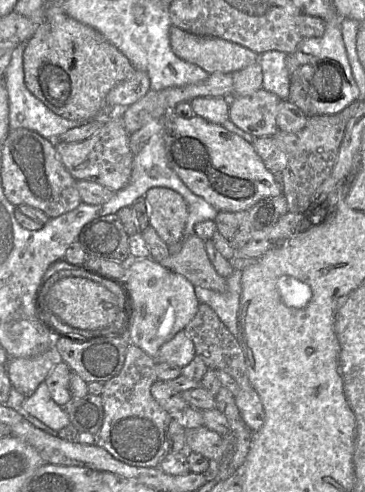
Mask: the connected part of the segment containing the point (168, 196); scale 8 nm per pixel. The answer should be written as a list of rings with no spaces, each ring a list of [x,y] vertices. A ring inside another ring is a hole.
[[[153,187],[144,199],[150,209],[150,226],[159,237],[167,245],[182,240],[188,218],[188,206],[183,196],[167,187]]]

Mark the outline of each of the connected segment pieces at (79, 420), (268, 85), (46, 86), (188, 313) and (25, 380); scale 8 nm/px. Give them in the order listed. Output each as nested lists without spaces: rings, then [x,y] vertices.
[[[87,394],[81,399],[72,399],[63,408],[78,432],[96,435],[100,431],[104,421],[103,400],[100,395]]]
[[[266,51],[259,55],[262,68],[262,88],[276,94],[281,100],[288,100],[290,76],[286,61],[287,54],[281,51]]]
[[[67,14],[40,25],[23,52],[24,82],[28,90],[55,114],[88,122],[105,106],[109,91],[134,71],[129,59],[94,28]]]
[[[152,258],[131,259],[127,276],[133,314],[127,339],[156,360],[160,347],[184,330],[199,308],[194,285],[184,276],[163,267]]]
[[[54,342],[52,347],[40,355],[29,358],[10,358],[6,369],[12,387],[26,398],[31,396],[59,361],[62,360],[54,348]]]

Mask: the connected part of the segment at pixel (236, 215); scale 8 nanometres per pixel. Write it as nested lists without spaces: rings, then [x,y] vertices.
[[[282,193],[275,197],[264,198],[244,211],[218,212],[214,221],[217,231],[235,250],[239,250],[249,241],[259,238],[259,233],[268,232],[286,213],[288,213],[287,200]]]

